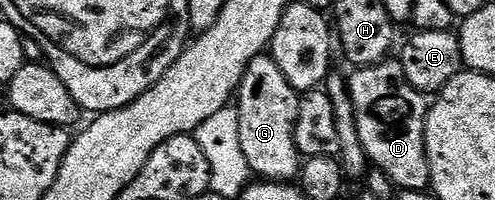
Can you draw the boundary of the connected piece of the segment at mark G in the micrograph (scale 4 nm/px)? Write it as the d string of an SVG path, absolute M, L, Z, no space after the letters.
M265 53L250 61L240 82L240 90L235 96L234 106L238 115L239 140L253 176L274 183L286 183L299 176L302 156L296 147L296 122L300 112L300 100L301 96L290 85L290 81L282 77L282 69L278 69L271 54Z

